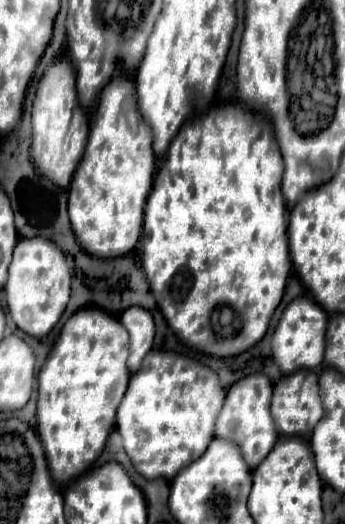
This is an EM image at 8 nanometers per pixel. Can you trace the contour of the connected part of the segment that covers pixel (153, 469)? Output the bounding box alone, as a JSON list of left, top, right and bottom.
[117,350,225,480]

